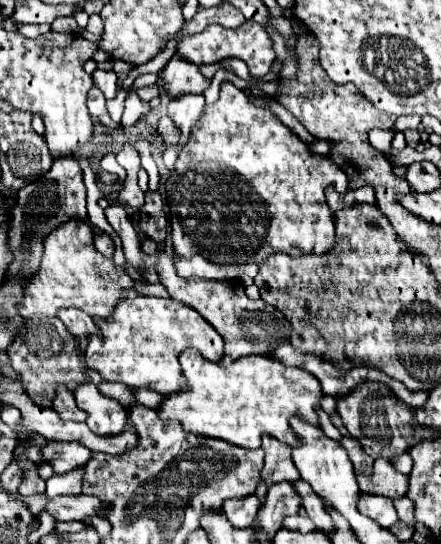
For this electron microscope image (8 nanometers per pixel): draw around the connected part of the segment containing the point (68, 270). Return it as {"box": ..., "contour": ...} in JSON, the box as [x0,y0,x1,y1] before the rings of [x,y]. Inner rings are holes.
{"box":[19,221,133,319],"contour":[[[67,221],[45,239],[45,255],[39,273],[27,285],[19,313],[27,319],[35,313],[53,317],[63,307],[79,307],[91,317],[109,317],[117,303],[133,289],[133,279],[111,259],[99,255],[93,243],[95,231],[87,221]]]}

